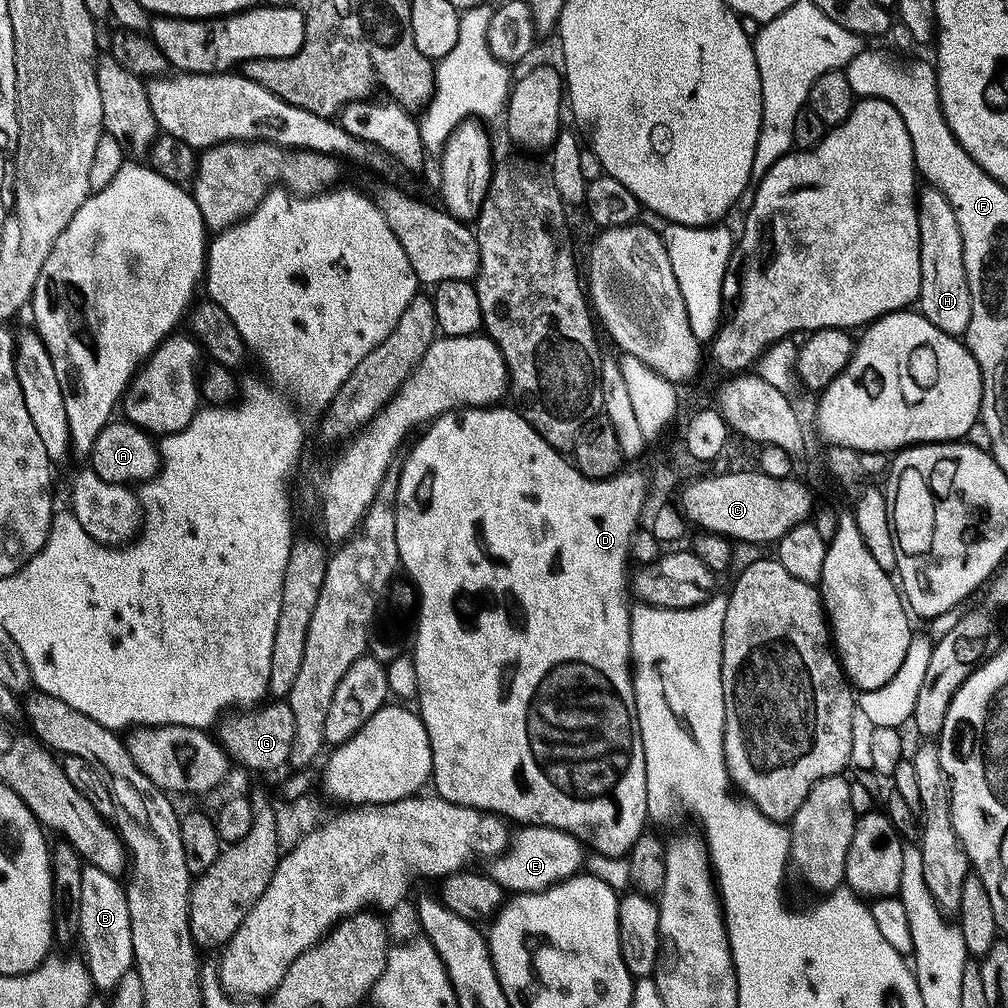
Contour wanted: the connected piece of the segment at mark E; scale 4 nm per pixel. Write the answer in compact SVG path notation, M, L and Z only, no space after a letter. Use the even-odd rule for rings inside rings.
M524 826L520 833L513 835L508 851L491 861L490 875L508 894L529 896L534 892L545 892L555 884L561 884L572 877L581 875L584 868L585 845L577 836L571 836L557 828Z

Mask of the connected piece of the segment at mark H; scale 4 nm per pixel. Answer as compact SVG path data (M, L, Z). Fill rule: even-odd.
M931 186L925 189L918 196L918 226L922 246L922 294L918 301L918 312L948 336L964 338L967 337L970 318L974 314L974 298L970 294L964 261L962 230L958 226L956 208L950 206L946 194Z

